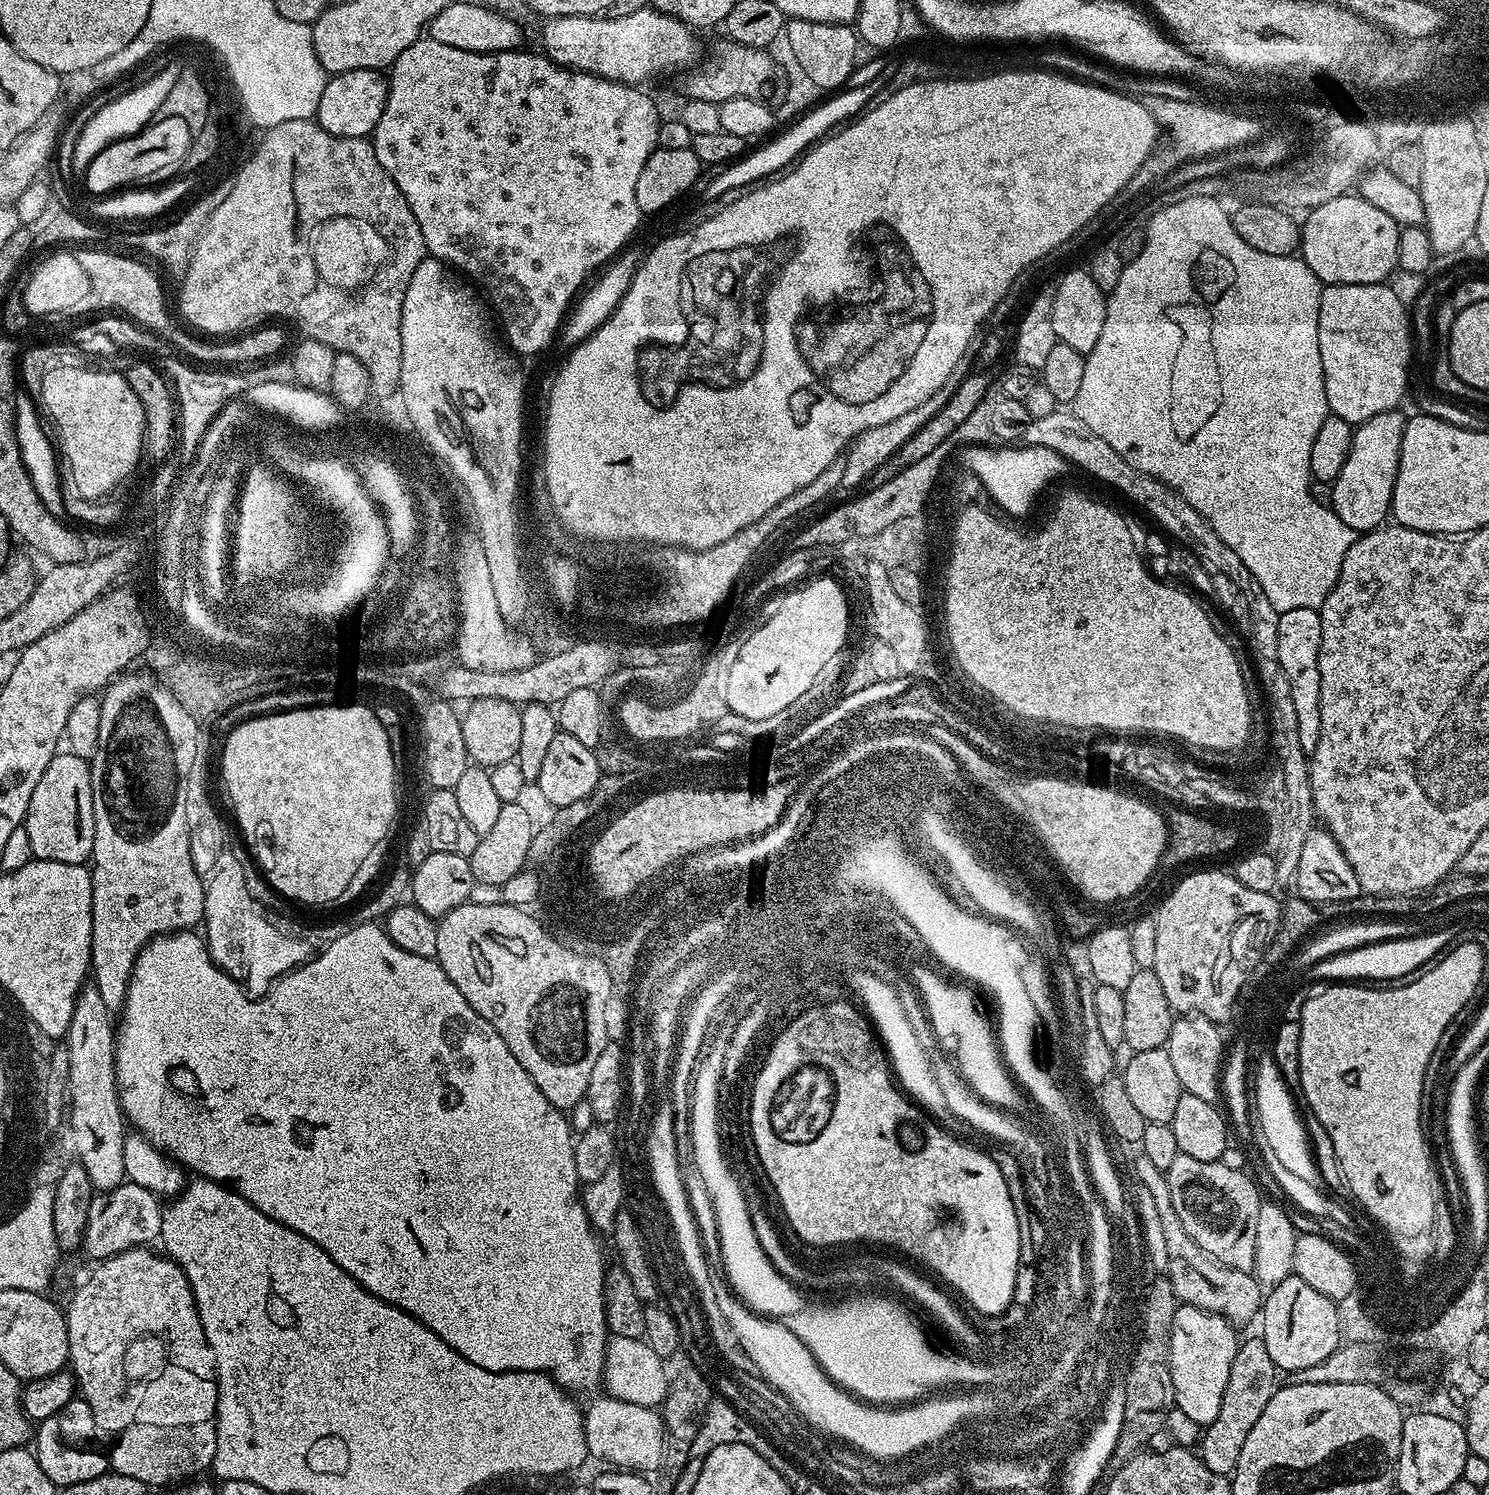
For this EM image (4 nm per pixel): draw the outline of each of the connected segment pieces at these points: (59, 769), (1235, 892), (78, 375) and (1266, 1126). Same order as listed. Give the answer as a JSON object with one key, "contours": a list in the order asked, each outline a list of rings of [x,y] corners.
{"contours":[[[[71,750],[64,751],[53,756],[42,776],[38,778],[38,784],[34,786],[28,803],[28,815],[24,818],[23,826],[29,835],[35,859],[87,865],[92,859],[94,846],[89,761]]],[[[1231,871],[1196,872],[1186,877],[1154,912],[1158,951],[1154,954],[1152,968],[1158,974],[1158,982],[1162,982],[1167,1002],[1176,1004],[1177,1008],[1199,1008],[1206,1019],[1213,1022],[1221,1022],[1233,1014],[1236,990],[1244,980],[1246,970],[1261,952],[1261,944],[1268,940],[1276,926],[1276,915],[1282,909],[1281,901],[1276,901],[1276,898],[1271,892],[1249,890],[1242,886]]],[[[92,366],[88,370],[72,370],[71,372],[58,371],[50,377],[48,382],[46,382],[46,398],[48,399],[48,413],[46,416],[47,419],[52,419],[53,422],[56,423],[56,432],[60,435],[60,444],[58,440],[58,448],[62,453],[63,459],[64,456],[68,459],[67,471],[74,478],[76,492],[92,496],[101,495],[107,488],[112,488],[112,483],[114,483],[115,480],[126,478],[128,467],[132,464],[136,464],[136,448],[141,448],[142,446],[142,402],[136,401],[136,396],[131,390],[124,374],[120,372],[99,372],[97,368],[96,366]]],[[[1275,1066],[1269,1068],[1255,1069],[1254,1072],[1254,1112],[1260,1115],[1260,1132],[1264,1135],[1264,1140],[1268,1143],[1268,1148],[1276,1160],[1284,1160],[1284,1164],[1288,1164],[1288,1168],[1292,1168],[1292,1172],[1300,1172],[1300,1176],[1304,1176],[1304,1180],[1312,1180],[1312,1184],[1320,1184],[1320,1188],[1332,1188],[1332,1192],[1340,1192],[1340,1196],[1344,1196],[1344,1188],[1348,1188],[1348,1180],[1340,1180],[1332,1184],[1322,1168],[1322,1180],[1318,1182],[1318,1170],[1316,1166],[1312,1166],[1310,1156],[1308,1156],[1308,1148],[1314,1150],[1318,1154],[1316,1148],[1316,1140],[1314,1139],[1314,1127],[1310,1126],[1310,1116],[1306,1111],[1304,1099],[1308,1097],[1306,1090],[1292,1090],[1288,1088],[1286,1075],[1282,1074],[1282,1070]]]]}

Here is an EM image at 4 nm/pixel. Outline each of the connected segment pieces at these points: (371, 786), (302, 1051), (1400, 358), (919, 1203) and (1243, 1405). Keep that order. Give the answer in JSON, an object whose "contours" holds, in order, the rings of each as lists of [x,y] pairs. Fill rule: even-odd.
{"contours":[[[[302,708],[300,712],[292,712],[292,716],[276,716],[273,720],[250,722],[246,727],[240,728],[240,732],[232,736],[232,740],[228,740],[224,756],[225,790],[227,800],[234,802],[231,812],[240,815],[239,835],[244,835],[243,843],[250,849],[251,859],[266,877],[271,891],[279,894],[285,901],[288,899],[297,900],[300,904],[328,904],[331,900],[338,899],[351,886],[352,879],[359,874],[360,867],[367,862],[368,855],[376,848],[376,843],[387,834],[388,825],[391,824],[395,814],[398,814],[398,808],[396,812],[398,779],[392,773],[393,768],[386,763],[386,745],[383,737],[382,729],[376,725],[375,720],[364,715],[362,710],[337,713],[328,710],[308,712]]],[[[230,852],[224,856],[224,860],[220,860],[219,866],[221,867],[219,871],[214,871],[210,877],[213,881],[212,889],[204,889],[204,919],[196,923],[194,930],[181,930],[153,936],[140,949],[140,953],[137,954],[133,963],[126,999],[122,1005],[122,1011],[119,1013],[119,1015],[121,1014],[120,1024],[118,1020],[118,1027],[114,1032],[114,1084],[118,1089],[118,1101],[127,1123],[131,1127],[133,1124],[137,1128],[133,1129],[153,1149],[164,1148],[163,1155],[175,1160],[181,1168],[189,1173],[196,1172],[192,1174],[197,1177],[213,1180],[219,1184],[227,1184],[228,1187],[234,1188],[239,1196],[246,1198],[246,1202],[250,1202],[258,1211],[266,1214],[266,1218],[274,1218],[274,1222],[282,1222],[282,1226],[286,1226],[290,1230],[310,1238],[310,1242],[322,1246],[322,1250],[326,1250],[326,1254],[330,1254],[330,1258],[334,1258],[334,1262],[338,1262],[338,1266],[342,1266],[342,1270],[346,1270],[346,1274],[350,1274],[350,1278],[358,1281],[366,1291],[374,1294],[380,1300],[386,1301],[387,1304],[393,1304],[395,1308],[401,1308],[404,1312],[410,1313],[415,1320],[422,1322],[430,1330],[434,1330],[434,1334],[438,1334],[438,1338],[442,1338],[442,1342],[446,1342],[446,1346],[450,1346],[458,1354],[462,1354],[462,1358],[474,1362],[474,1366],[482,1366],[482,1370],[491,1372],[543,1372],[551,1376],[561,1388],[572,1394],[590,1392],[595,1387],[598,1388],[604,1375],[604,1351],[608,1349],[610,1339],[604,1313],[606,1261],[604,1262],[604,1252],[600,1249],[601,1237],[592,1228],[586,1210],[583,1208],[582,1185],[574,1170],[574,1150],[576,1149],[574,1133],[571,1126],[568,1125],[567,1115],[550,1102],[546,1102],[542,1090],[538,1090],[538,1086],[534,1086],[531,1078],[525,1076],[524,1071],[518,1067],[514,1054],[510,1054],[508,1048],[496,1048],[496,1040],[488,1040],[488,1032],[480,1032],[480,1024],[472,1024],[472,1016],[464,1016],[464,1008],[444,1008],[446,1004],[450,1004],[454,1000],[440,1000],[438,992],[430,992],[430,984],[438,982],[440,976],[432,976],[432,968],[424,968],[424,957],[409,955],[406,950],[389,938],[380,940],[379,934],[372,932],[373,925],[368,922],[360,922],[357,928],[352,928],[349,932],[343,924],[332,922],[332,932],[320,932],[320,940],[316,940],[316,936],[308,936],[308,944],[288,944],[288,940],[280,940],[280,930],[272,928],[272,925],[264,921],[260,914],[260,908],[252,903],[250,890],[246,886],[243,864],[238,862],[234,854]],[[320,946],[325,948],[328,956],[328,1008],[252,1008],[250,1006],[253,997],[249,996],[239,984],[248,982],[247,986],[250,986],[250,990],[254,990],[254,998],[270,994],[274,990],[274,980],[276,980],[278,972],[282,974],[282,970],[286,966],[304,958],[308,952],[320,952]]],[[[1387,283],[1379,284],[1329,284],[1321,291],[1320,305],[1318,306],[1318,354],[1322,354],[1322,374],[1326,382],[1326,402],[1331,415],[1342,418],[1353,426],[1364,424],[1383,412],[1390,412],[1401,407],[1400,399],[1408,388],[1408,363],[1412,360],[1412,334],[1413,325],[1410,323],[1410,312],[1400,301],[1400,296]]],[[[833,1001],[830,1006],[822,1006],[808,1011],[802,1016],[795,1015],[783,1029],[777,1040],[773,1042],[768,1057],[755,1069],[755,1080],[752,1084],[752,1105],[750,1106],[750,1123],[752,1127],[752,1146],[754,1156],[760,1159],[764,1172],[768,1175],[771,1191],[782,1198],[782,1206],[788,1207],[788,1216],[792,1216],[792,1224],[804,1232],[808,1240],[819,1242],[849,1240],[856,1236],[868,1236],[872,1240],[883,1240],[887,1244],[898,1246],[903,1252],[911,1252],[921,1260],[927,1260],[938,1271],[944,1273],[948,1281],[961,1290],[970,1303],[973,1303],[984,1315],[998,1315],[1009,1306],[1008,1296],[1012,1290],[1012,1272],[1016,1272],[1016,1216],[1012,1216],[1012,1204],[1008,1204],[1008,1192],[1004,1192],[1004,1180],[1000,1180],[1000,1172],[984,1160],[984,1156],[976,1156],[976,1152],[968,1152],[968,1148],[960,1148],[960,1144],[952,1144],[948,1136],[940,1136],[936,1129],[926,1126],[919,1116],[914,1116],[914,1106],[898,1094],[890,1077],[884,1072],[883,1061],[876,1052],[876,1044],[872,1044],[869,1027],[846,1003]],[[800,1047],[808,1054],[797,1059],[793,1056]]],[[[1263,1339],[1248,1340],[1239,1345],[1234,1354],[1234,1362],[1230,1366],[1230,1382],[1226,1382],[1226,1394],[1222,1394],[1222,1407],[1218,1409],[1218,1418],[1203,1429],[1198,1441],[1200,1461],[1214,1470],[1214,1474],[1231,1477],[1238,1466],[1238,1457],[1242,1455],[1242,1445],[1250,1430],[1254,1430],[1254,1422],[1262,1418],[1262,1410],[1266,1410],[1266,1402],[1278,1387],[1278,1369],[1274,1358],[1266,1351]]]]}

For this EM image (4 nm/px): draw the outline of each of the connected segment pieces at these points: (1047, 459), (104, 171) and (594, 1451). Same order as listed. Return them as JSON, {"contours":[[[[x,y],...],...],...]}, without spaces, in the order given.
{"contours":[[[[1036,445],[991,446],[988,450],[974,450],[970,447],[964,456],[970,462],[970,466],[976,468],[976,472],[988,484],[988,488],[996,494],[996,498],[1006,508],[1010,508],[1012,512],[1018,514],[1033,511],[1043,495],[1041,492],[1046,484],[1068,470],[1067,460],[1062,458],[1057,451]]],[[[170,117],[162,122],[151,122],[140,132],[128,136],[128,144],[116,144],[116,148],[108,148],[108,152],[104,152],[104,156],[100,156],[96,164],[92,164],[92,172],[88,172],[88,180],[83,187],[92,191],[93,197],[107,197],[125,186],[139,185],[139,180],[152,180],[171,168],[180,168],[185,163],[190,148],[190,129],[182,119]]],[[[604,1394],[583,1413],[584,1437],[589,1457],[605,1460],[616,1470],[635,1470],[652,1474],[663,1462],[666,1433],[661,1413],[656,1408],[643,1408]]]]}

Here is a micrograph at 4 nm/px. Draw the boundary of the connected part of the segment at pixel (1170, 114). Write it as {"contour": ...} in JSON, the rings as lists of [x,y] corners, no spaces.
{"contour":[[[1163,97],[1154,98],[1150,102],[1148,113],[1156,118],[1162,132],[1170,128],[1170,136],[1161,135],[1154,155],[1149,157],[1148,163],[1150,168],[1162,168],[1165,173],[1195,158],[1202,158],[1252,142],[1256,134],[1256,124],[1249,122],[1244,114],[1228,116],[1228,114],[1220,114],[1200,106],[1180,104],[1177,100],[1165,100]]]}

